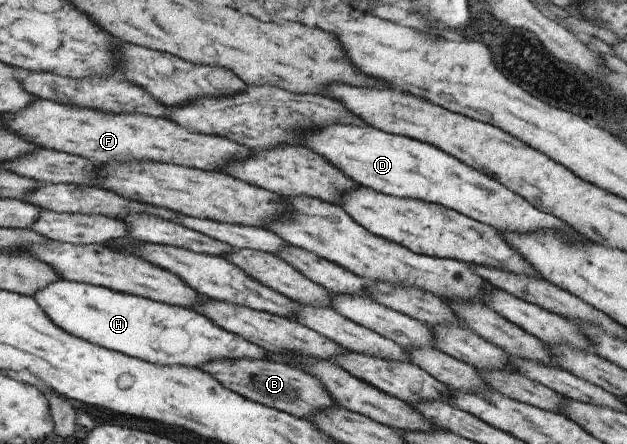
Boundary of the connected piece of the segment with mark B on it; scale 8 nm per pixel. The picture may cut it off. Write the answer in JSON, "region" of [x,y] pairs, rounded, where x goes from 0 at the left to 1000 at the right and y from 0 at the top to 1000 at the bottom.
{"region":[[[352,809],[330,818],[321,833],[341,847],[343,856],[348,856],[359,874],[368,876],[399,903],[435,917],[469,939],[493,944],[509,926],[526,921],[534,910],[507,851],[451,813]]]}

